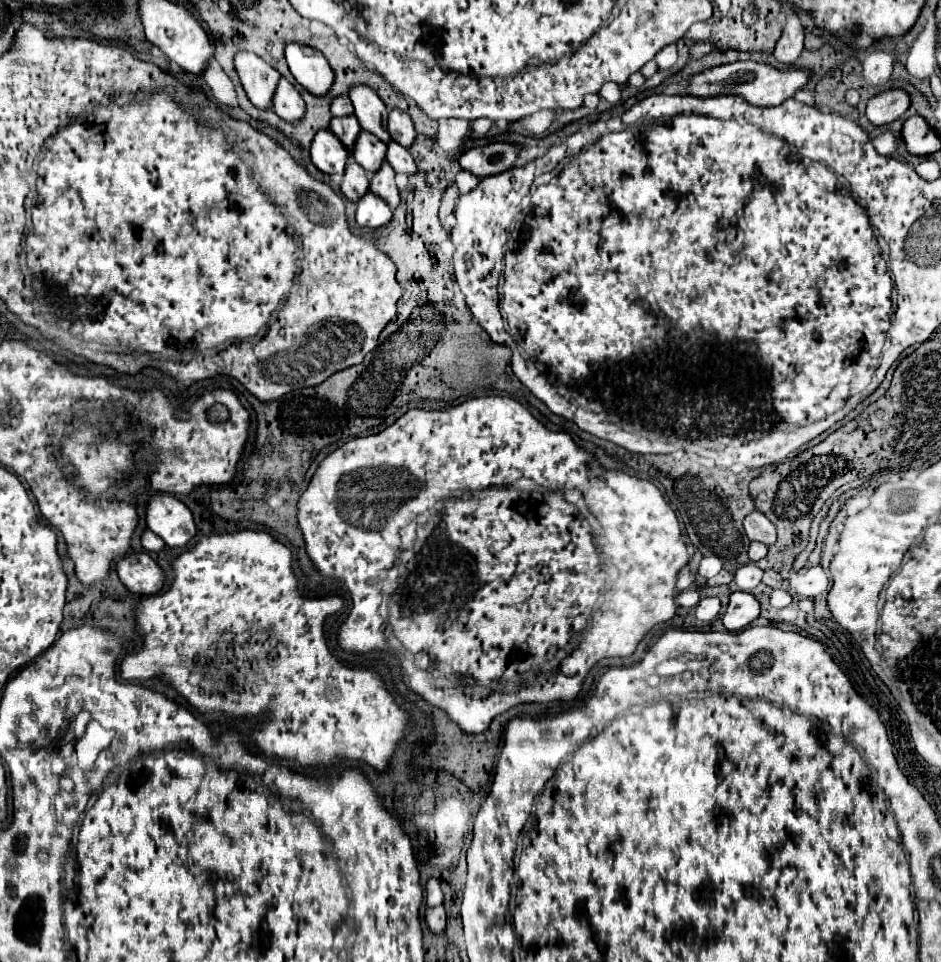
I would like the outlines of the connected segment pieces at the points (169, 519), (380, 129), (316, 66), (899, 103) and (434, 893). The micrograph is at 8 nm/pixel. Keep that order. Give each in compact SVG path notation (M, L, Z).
M154 494L148 498L146 526L174 548L186 546L196 534L192 512L184 502L166 494Z
M354 84L350 88L348 96L354 104L354 114L358 116L362 130L368 130L374 136L378 136L382 142L388 142L390 140L390 134L386 132L386 112L388 112L388 108L378 98L378 94L364 84Z
M290 42L286 44L284 52L286 52L288 68L298 84L302 84L308 92L316 96L322 96L330 90L334 82L334 74L320 50L298 42Z
M890 88L868 100L866 118L874 126L886 126L898 120L910 108L910 94L902 88Z
M430 878L428 884L426 884L426 888L424 888L424 892L426 892L426 904L430 908L442 904L442 890L440 890L440 882L438 880Z

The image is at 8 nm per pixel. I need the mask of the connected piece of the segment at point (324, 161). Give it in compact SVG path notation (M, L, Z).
M326 128L316 132L310 154L312 154L314 166L326 174L342 174L346 160L350 156L344 144Z

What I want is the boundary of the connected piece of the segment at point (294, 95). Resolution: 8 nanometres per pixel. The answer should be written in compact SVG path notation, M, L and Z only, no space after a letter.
M280 78L278 86L276 86L276 92L272 96L272 110L288 122L300 120L304 116L304 110L306 110L304 100L286 78Z

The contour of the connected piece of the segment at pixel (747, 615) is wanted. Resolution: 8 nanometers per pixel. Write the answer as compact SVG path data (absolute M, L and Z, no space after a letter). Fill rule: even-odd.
M732 592L722 622L726 630L738 632L760 616L760 602L748 592Z

